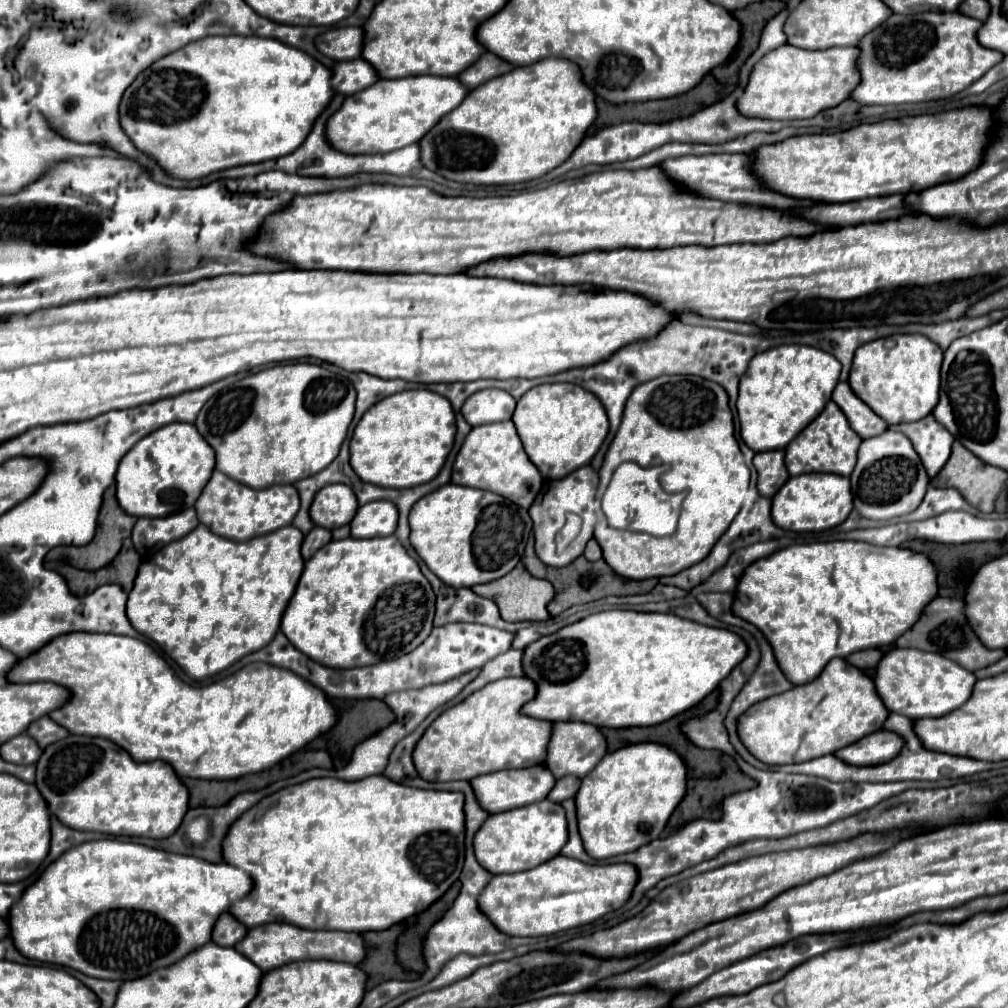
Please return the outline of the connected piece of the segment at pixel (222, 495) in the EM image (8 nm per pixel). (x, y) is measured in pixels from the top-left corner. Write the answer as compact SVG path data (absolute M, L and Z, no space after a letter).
M214 470L210 482L196 500L198 520L206 524L214 534L236 542L244 542L292 524L298 508L300 508L300 498L294 486L270 486L264 490L254 490L228 478L218 470Z

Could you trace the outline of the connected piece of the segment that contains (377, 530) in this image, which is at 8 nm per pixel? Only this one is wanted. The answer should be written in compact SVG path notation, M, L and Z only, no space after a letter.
M376 500L358 508L354 520L350 522L352 538L372 538L372 536L390 536L396 530L398 510L392 502Z

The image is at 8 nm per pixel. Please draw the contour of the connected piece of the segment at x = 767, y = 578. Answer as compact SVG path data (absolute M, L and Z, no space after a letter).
M842 540L842 542L820 542L820 544L794 544L788 548L782 548L778 554L772 554L770 558L754 562L752 566L748 566L748 572L744 572L744 576L740 578L732 610L736 616L744 618L746 622L754 624L756 628L760 628L766 634L766 638L770 640L770 644L774 648L774 654L776 654L780 668L784 670L786 678L792 684L808 684L820 676L820 672L824 670L824 666L832 658L846 658L858 650L866 650L866 648L890 648L890 646L894 646L896 638L900 638L900 634L908 632L908 628L912 628L916 624L920 610L924 610L924 606L932 598L938 598L938 572L926 554L920 554L920 552L914 552L908 548L882 548L882 546L872 546L868 542Z

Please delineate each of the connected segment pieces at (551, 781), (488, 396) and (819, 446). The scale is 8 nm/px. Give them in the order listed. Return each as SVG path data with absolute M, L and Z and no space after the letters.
M540 764L522 770L502 770L496 774L484 774L480 778L470 780L470 784L478 796L480 806L490 814L496 814L496 812L506 812L512 808L520 808L544 800L550 794L550 788L556 784L556 778L552 778L552 772L544 764Z
M488 388L468 398L462 406L462 414L470 426L482 426L482 424L510 420L514 408L516 400L508 392Z
M828 402L828 406L822 410L822 414L806 426L786 448L786 468L790 476L806 474L806 472L832 472L840 476L850 476L856 464L856 454L862 438L848 426L848 420L844 412L834 404Z

